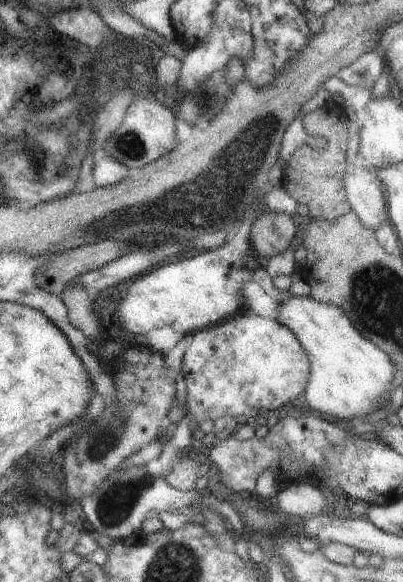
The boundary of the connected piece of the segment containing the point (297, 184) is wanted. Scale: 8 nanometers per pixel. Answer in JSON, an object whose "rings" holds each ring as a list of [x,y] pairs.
{"rings":[[[330,98],[321,107],[302,116],[302,127],[307,136],[319,136],[326,141],[321,149],[311,148],[307,144],[297,146],[286,160],[281,174],[280,187],[299,204],[307,206],[308,216],[312,219],[333,220],[346,212],[350,206],[345,198],[342,184],[345,170],[345,150],[347,146],[347,112]]]}

